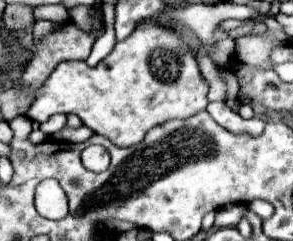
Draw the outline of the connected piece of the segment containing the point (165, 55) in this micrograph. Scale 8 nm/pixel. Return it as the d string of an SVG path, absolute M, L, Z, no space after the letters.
M152 20L140 22L136 30L102 60L90 68L86 62L60 62L48 80L34 92L34 102L26 110L26 118L46 122L52 114L76 114L96 134L106 136L116 146L132 146L142 142L146 132L172 118L188 118L206 108L206 80L202 78L192 50L180 40L174 30L168 30Z

